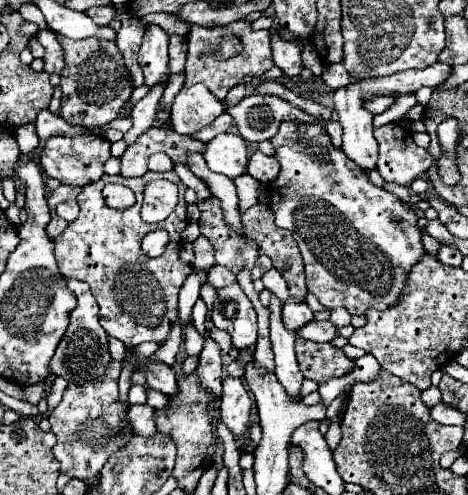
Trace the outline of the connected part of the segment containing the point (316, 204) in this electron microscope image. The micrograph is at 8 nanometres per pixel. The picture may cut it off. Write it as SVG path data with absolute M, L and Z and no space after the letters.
M283 122L279 132L271 138L271 144L281 164L277 180L269 184L271 210L275 212L275 224L293 234L303 254L307 288L327 310L345 308L349 314L365 314L367 308L385 310L393 306L405 288L413 264L417 264L425 252L415 210L395 194L373 186L367 174L363 174L343 150L333 148L325 130L317 124Z

